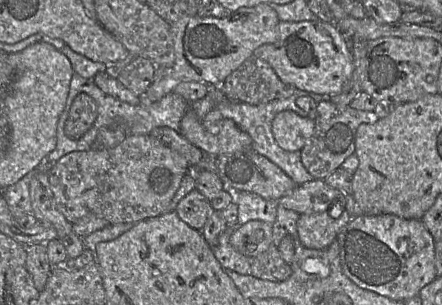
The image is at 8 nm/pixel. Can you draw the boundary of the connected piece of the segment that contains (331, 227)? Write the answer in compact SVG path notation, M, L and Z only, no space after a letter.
M343 205L336 206L337 208L330 208L327 212L300 214L297 233L304 247L323 250L337 239L352 216L345 211Z

